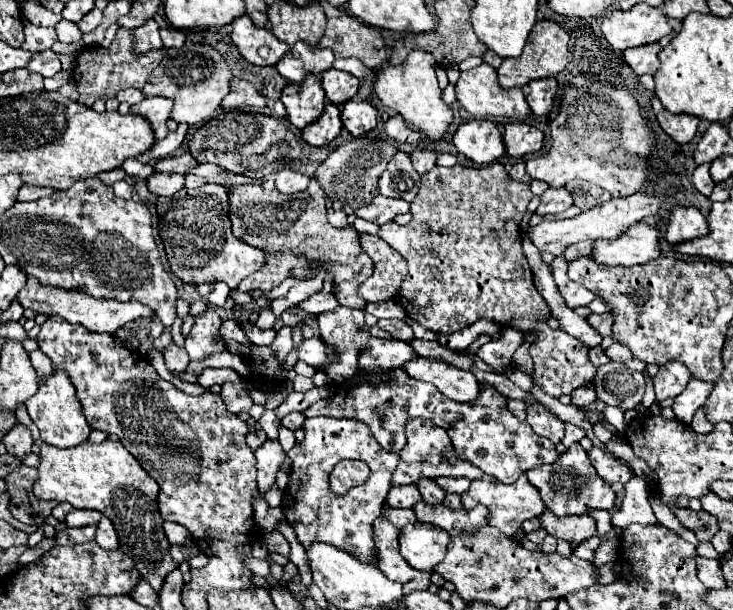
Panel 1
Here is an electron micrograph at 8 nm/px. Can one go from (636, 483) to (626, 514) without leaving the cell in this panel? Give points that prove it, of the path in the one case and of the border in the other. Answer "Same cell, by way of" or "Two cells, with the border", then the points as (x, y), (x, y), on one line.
Same cell, by way of (628, 506)

